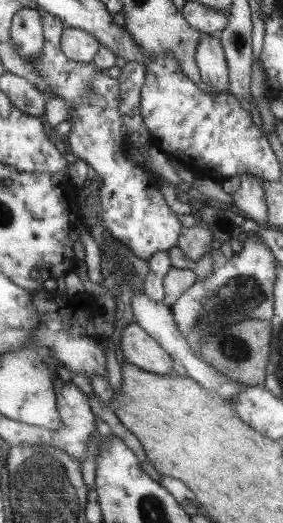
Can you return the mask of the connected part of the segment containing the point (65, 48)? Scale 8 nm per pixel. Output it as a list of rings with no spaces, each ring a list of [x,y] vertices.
[[[65,27],[61,35],[61,50],[72,61],[92,62],[99,47],[98,39],[82,29]]]

